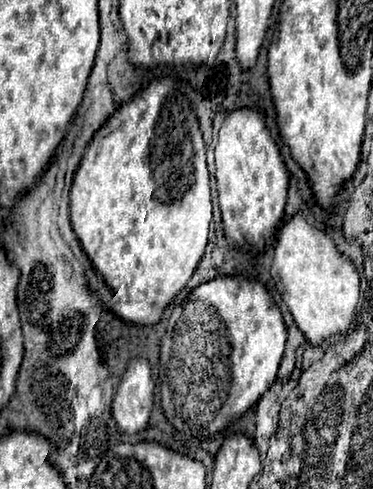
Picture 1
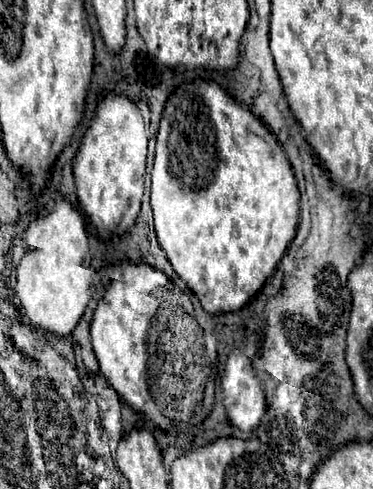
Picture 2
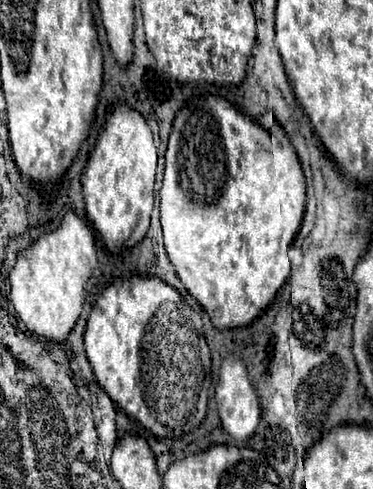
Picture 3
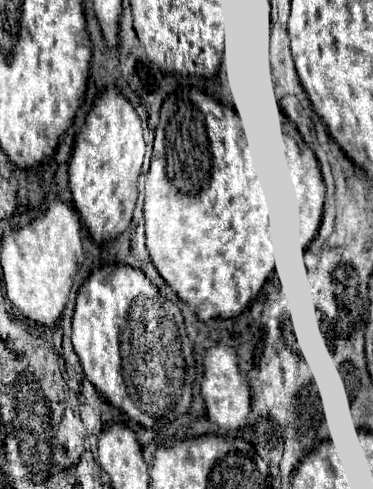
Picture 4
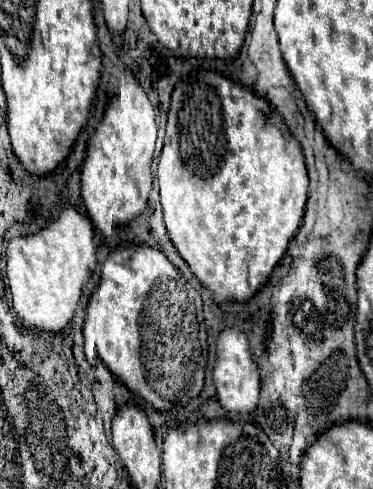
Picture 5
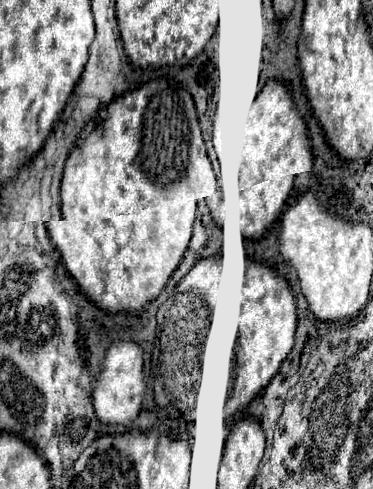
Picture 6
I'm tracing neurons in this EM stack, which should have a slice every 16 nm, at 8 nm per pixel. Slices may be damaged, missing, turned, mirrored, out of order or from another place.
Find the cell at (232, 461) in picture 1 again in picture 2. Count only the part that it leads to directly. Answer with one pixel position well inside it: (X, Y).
(137, 457)

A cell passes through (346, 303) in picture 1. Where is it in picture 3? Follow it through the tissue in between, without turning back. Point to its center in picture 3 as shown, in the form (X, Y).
(50, 285)

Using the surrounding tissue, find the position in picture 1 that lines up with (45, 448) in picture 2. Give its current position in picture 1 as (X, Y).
(331, 452)

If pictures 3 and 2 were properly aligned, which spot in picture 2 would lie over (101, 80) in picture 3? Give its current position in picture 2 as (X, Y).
(92, 64)

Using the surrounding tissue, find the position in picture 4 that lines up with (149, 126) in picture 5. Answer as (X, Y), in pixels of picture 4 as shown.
(138, 141)

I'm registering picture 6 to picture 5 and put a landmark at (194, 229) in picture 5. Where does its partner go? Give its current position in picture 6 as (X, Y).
(160, 241)

